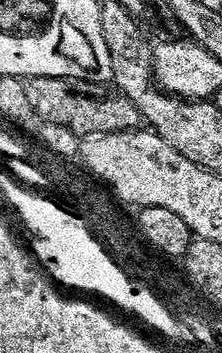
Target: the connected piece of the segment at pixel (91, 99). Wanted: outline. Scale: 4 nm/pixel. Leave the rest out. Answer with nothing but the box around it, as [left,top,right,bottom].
[25,77,144,139]

